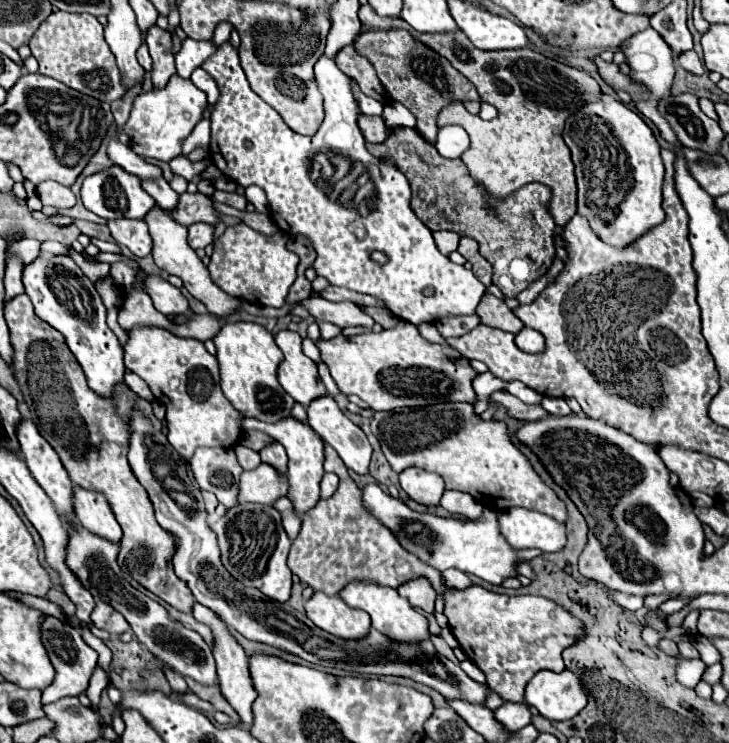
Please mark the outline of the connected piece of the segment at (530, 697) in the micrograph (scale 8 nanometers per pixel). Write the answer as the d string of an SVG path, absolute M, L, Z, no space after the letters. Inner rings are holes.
M567 668L559 674L549 672L549 670L539 670L525 688L525 702L535 706L543 718L547 718L551 722L563 722L563 720L571 720L587 706L587 694L583 690L581 678L573 672L569 672Z

